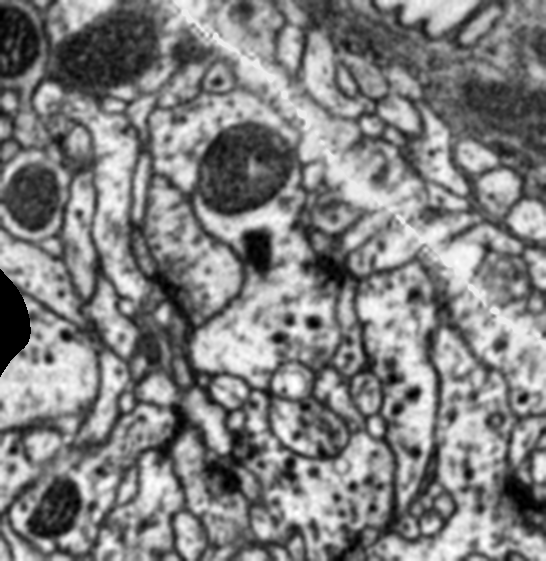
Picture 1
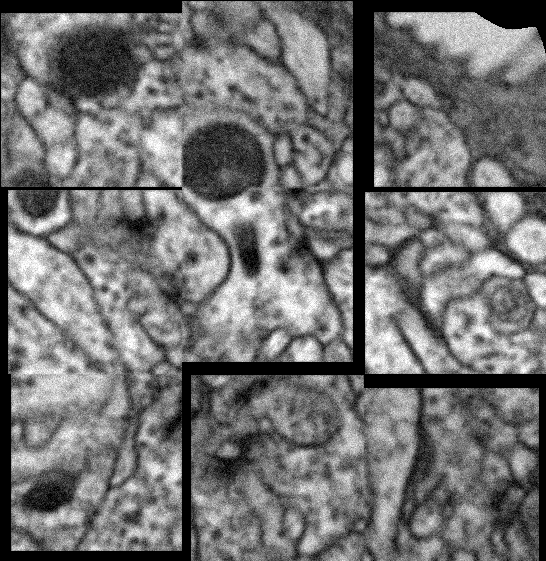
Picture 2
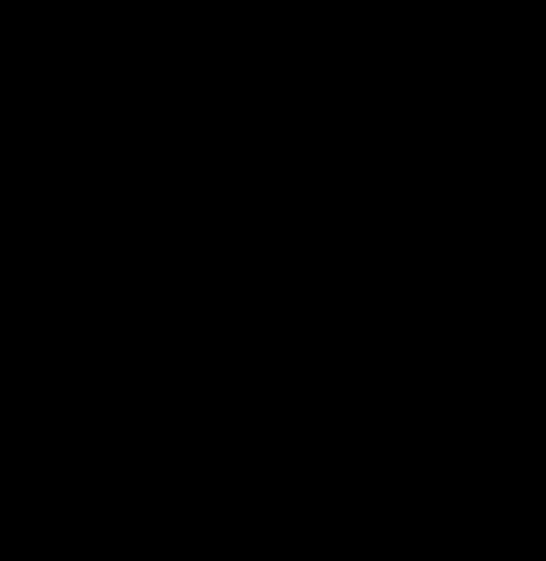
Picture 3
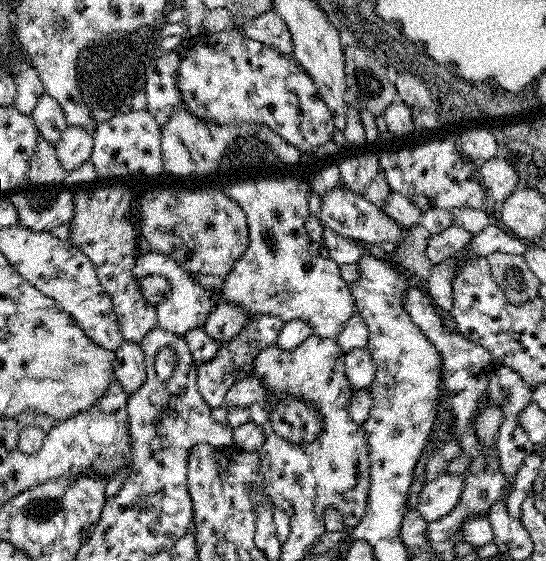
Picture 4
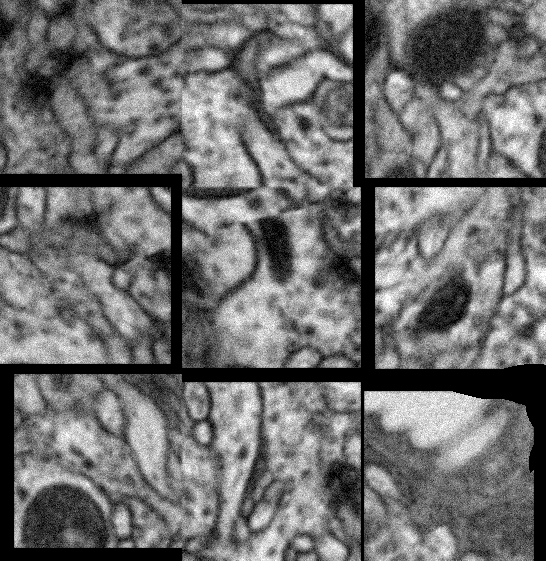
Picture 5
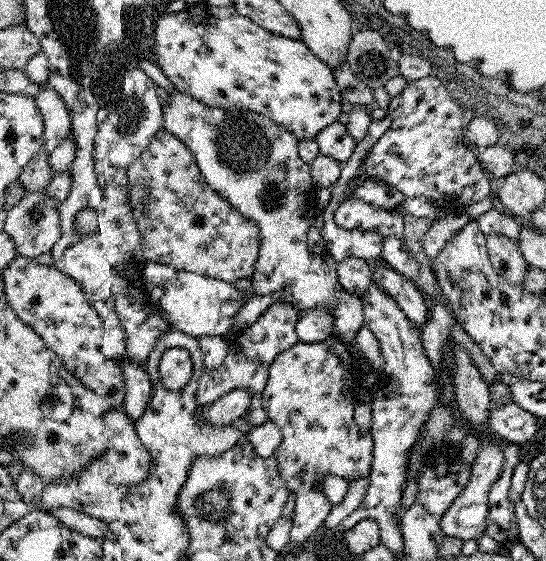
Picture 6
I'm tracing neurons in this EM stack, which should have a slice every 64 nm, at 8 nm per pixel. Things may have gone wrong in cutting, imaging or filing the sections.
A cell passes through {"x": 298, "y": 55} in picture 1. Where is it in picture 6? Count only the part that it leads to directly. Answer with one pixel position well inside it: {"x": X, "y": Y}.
{"x": 263, "y": 11}

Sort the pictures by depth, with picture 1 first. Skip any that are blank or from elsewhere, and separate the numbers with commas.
1, 5, 2, 4, 6

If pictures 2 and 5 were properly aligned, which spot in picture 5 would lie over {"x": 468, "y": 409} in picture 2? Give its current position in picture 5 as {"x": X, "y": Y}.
{"x": 303, "y": 404}

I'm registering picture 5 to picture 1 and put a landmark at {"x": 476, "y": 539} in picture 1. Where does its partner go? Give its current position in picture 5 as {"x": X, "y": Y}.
{"x": 302, "y": 521}

